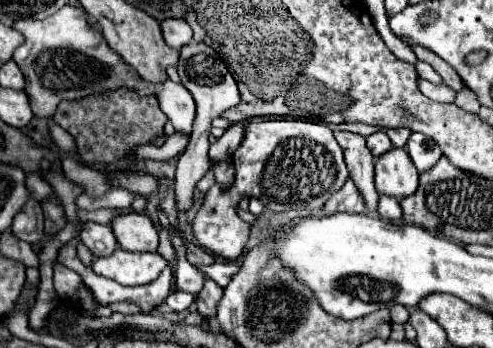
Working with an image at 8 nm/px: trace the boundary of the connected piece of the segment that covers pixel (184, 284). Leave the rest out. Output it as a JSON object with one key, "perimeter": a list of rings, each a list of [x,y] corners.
{"perimeter":[[[176,234],[171,236],[171,242],[178,255],[177,270],[175,270],[175,278],[177,278],[177,286],[179,290],[185,292],[201,292],[205,280],[209,278],[207,274],[203,274],[201,270],[197,270],[193,264],[189,264],[186,260],[186,248],[183,240]]]}

